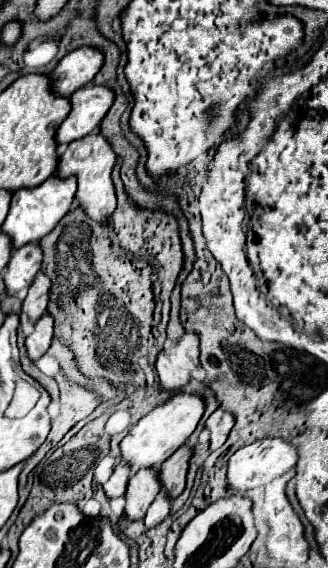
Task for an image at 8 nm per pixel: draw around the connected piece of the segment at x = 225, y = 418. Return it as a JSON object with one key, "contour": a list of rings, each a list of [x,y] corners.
{"contour":[[[221,408],[215,410],[215,412],[209,416],[209,420],[205,422],[205,426],[207,426],[209,434],[211,434],[211,450],[217,450],[217,448],[221,448],[221,446],[225,444],[229,432],[231,432],[231,428],[233,428],[233,424],[235,424],[233,414],[223,412]]]}

